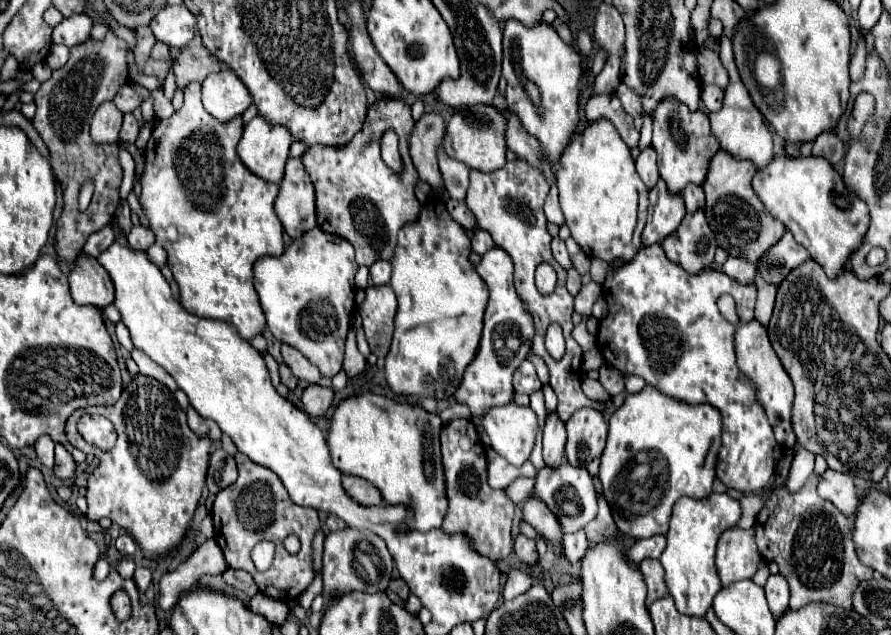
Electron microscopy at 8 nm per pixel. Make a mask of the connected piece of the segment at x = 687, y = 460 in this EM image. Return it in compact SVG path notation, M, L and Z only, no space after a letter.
M644 387L640 393L626 395L622 407L618 407L608 421L606 447L600 455L598 477L602 481L602 495L610 505L614 523L618 529L634 539L652 537L656 533L666 535L672 515L672 507L678 497L704 499L712 493L712 481L716 477L716 453L720 449L722 419L712 405L688 405L672 397L662 395L654 387Z

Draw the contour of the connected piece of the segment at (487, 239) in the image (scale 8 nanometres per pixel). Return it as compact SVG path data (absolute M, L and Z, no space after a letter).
M482 229L472 231L472 251L474 251L474 253L484 255L484 253L490 251L492 247L494 247L494 241L492 241L492 237L488 235L488 231L482 231Z

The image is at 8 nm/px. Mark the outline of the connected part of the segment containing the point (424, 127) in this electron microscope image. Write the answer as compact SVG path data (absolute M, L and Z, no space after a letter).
M424 113L416 121L416 127L412 129L412 135L408 139L412 163L420 179L430 183L432 187L442 187L436 149L438 149L438 143L442 143L444 139L444 127L446 123L438 113Z

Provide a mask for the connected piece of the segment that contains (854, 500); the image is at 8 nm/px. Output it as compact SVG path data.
M826 469L820 475L818 495L822 499L832 501L844 515L854 515L856 507L860 503L854 479L850 475L844 475L844 473L832 471L832 469Z

